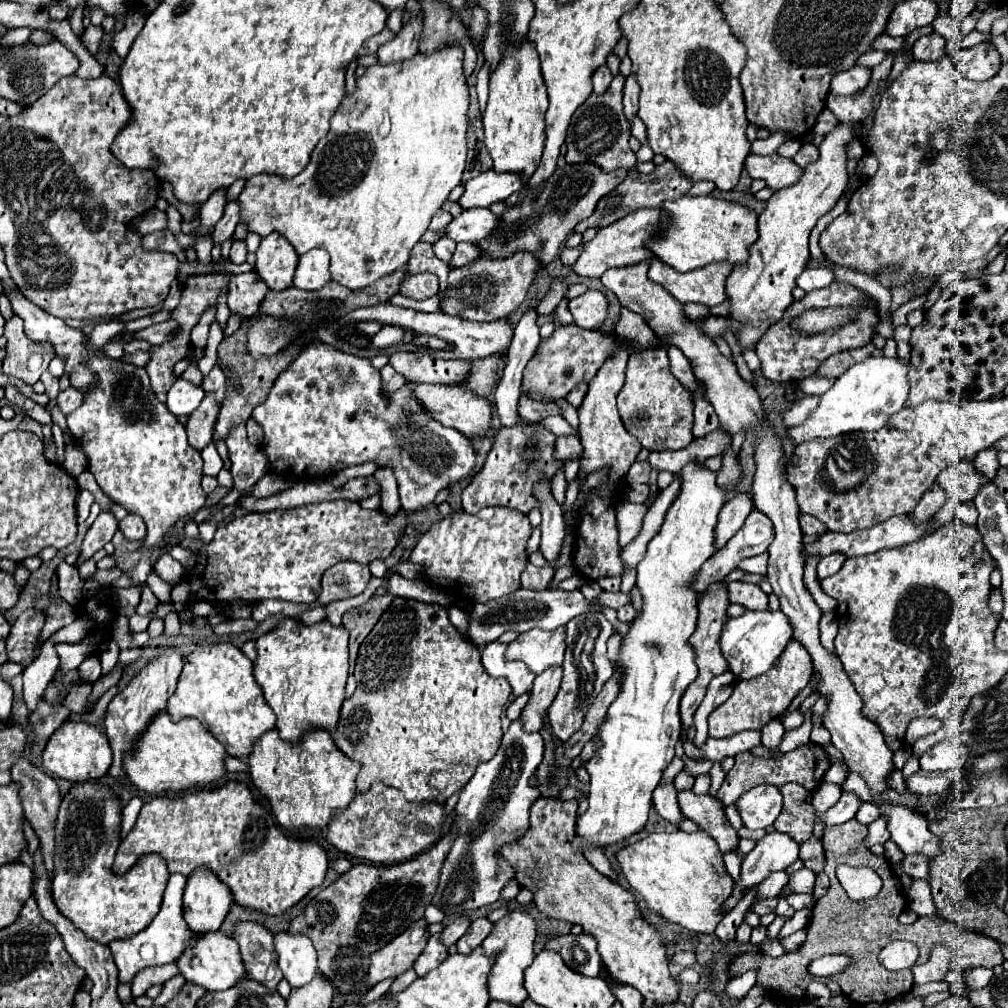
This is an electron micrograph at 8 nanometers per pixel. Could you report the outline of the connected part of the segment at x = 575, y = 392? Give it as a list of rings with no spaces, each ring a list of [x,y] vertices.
[[[583,382],[578,384],[572,391],[565,397],[567,402],[571,404],[575,409],[578,409],[581,405],[583,398],[588,390],[588,384]]]

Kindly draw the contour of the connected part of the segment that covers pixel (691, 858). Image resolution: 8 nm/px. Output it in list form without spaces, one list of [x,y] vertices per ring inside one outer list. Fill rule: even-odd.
[[[677,830],[673,834],[667,834],[667,832],[649,834],[645,840],[639,840],[635,844],[619,850],[617,860],[623,868],[625,878],[631,884],[631,888],[635,888],[645,898],[647,906],[651,910],[659,912],[665,920],[675,922],[695,934],[713,934],[717,924],[723,920],[723,916],[725,916],[723,904],[725,904],[725,898],[729,898],[729,894],[733,894],[735,882],[727,874],[723,856],[717,848],[717,842],[713,842],[713,838],[709,838],[709,834],[705,834],[705,832],[687,834],[681,830]]]

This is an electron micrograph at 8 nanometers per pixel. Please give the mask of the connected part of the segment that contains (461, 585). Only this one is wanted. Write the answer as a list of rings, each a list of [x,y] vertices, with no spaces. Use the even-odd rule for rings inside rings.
[[[483,508],[477,514],[463,510],[435,522],[415,546],[411,560],[425,568],[425,576],[457,598],[489,602],[521,588],[519,576],[527,566],[525,542],[531,536],[529,518],[509,508]]]

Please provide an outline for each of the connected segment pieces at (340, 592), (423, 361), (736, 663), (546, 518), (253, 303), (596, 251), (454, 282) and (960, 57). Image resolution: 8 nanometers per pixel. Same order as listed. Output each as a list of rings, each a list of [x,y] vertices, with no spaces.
[[[339,562],[329,568],[323,576],[323,592],[319,596],[319,604],[331,604],[335,600],[357,596],[365,590],[371,578],[369,566],[357,562]]]
[[[395,352],[391,356],[391,366],[409,382],[427,384],[459,384],[467,380],[471,370],[471,362],[443,360],[415,352]]]
[[[747,610],[745,614],[737,618],[729,618],[725,622],[719,644],[721,644],[721,654],[725,656],[729,670],[735,674],[735,678],[749,680],[759,674],[765,674],[773,666],[773,662],[781,656],[781,652],[785,650],[791,638],[793,638],[793,628],[781,610],[777,612]]]
[[[541,480],[535,486],[535,496],[541,502],[541,514],[543,514],[543,522],[541,522],[541,554],[547,560],[547,566],[557,568],[555,560],[559,558],[559,552],[563,548],[563,540],[565,540],[565,520],[563,520],[563,512],[561,506],[555,502],[553,494],[551,494],[551,486],[549,482]]]
[[[255,272],[231,276],[227,290],[227,306],[231,314],[237,314],[241,320],[253,318],[259,312],[267,290],[269,288]]]
[[[645,208],[645,210],[637,210],[629,216],[613,222],[611,226],[601,228],[597,232],[597,236],[585,244],[583,252],[579,254],[577,262],[573,264],[573,272],[579,276],[587,276],[587,278],[599,278],[607,268],[631,266],[635,262],[643,262],[643,260],[653,258],[653,254],[643,246],[643,242],[659,232],[661,222],[663,222],[661,208]]]
[[[513,254],[511,258],[505,260],[489,260],[489,258],[479,258],[463,268],[453,268],[449,272],[449,290],[447,296],[443,300],[443,312],[449,316],[459,316],[465,320],[501,320],[507,314],[515,312],[521,302],[527,296],[527,288],[531,286],[535,274],[537,274],[537,260],[533,258],[533,254]]]
[[[981,42],[967,50],[957,50],[951,58],[955,68],[969,80],[989,80],[1001,66],[1001,56],[989,42]]]

